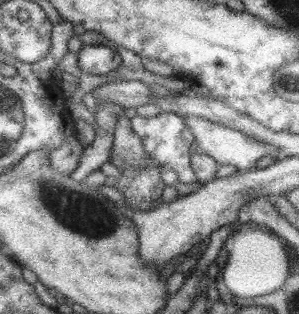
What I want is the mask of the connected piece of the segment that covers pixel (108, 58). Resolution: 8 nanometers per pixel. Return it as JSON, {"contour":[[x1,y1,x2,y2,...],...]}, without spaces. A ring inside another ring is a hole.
{"contour":[[83,45,77,58,78,68,83,73,96,76,114,72,121,65,121,58,112,46]]}

